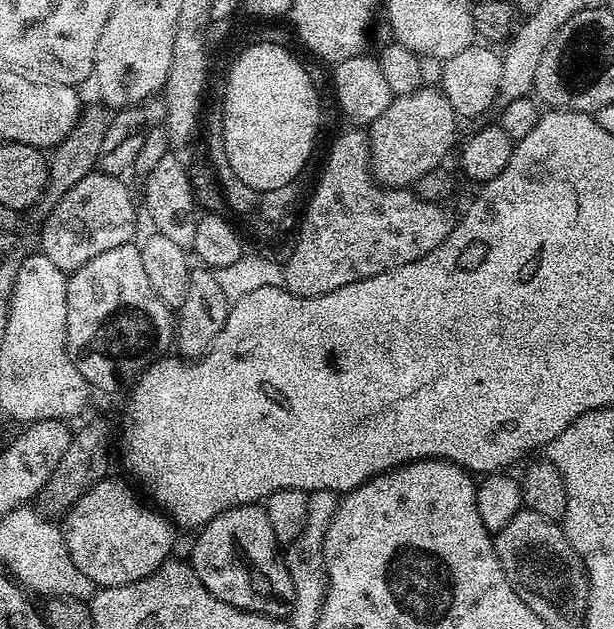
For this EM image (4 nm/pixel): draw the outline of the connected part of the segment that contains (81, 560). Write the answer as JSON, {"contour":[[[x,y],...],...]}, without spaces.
{"contour":[[[96,480],[67,510],[67,522],[61,525],[63,539],[73,563],[77,563],[77,571],[88,577],[92,586],[128,585],[153,575],[168,561],[176,530],[158,508],[142,505],[125,482],[102,480]]]}

